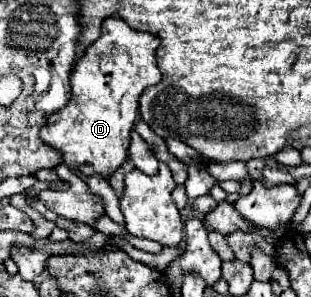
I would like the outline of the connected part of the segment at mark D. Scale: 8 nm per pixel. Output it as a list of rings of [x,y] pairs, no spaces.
[[[108,17],[102,23],[102,35],[98,37],[98,41],[94,41],[94,45],[86,49],[84,57],[80,57],[74,65],[70,75],[72,97],[64,109],[48,117],[48,123],[40,131],[40,139],[52,149],[56,149],[62,155],[62,163],[68,165],[72,171],[78,171],[80,177],[100,175],[108,179],[128,159],[130,131],[138,117],[138,99],[148,85],[160,81],[160,71],[154,61],[158,43],[158,37],[130,29],[120,17]]]

